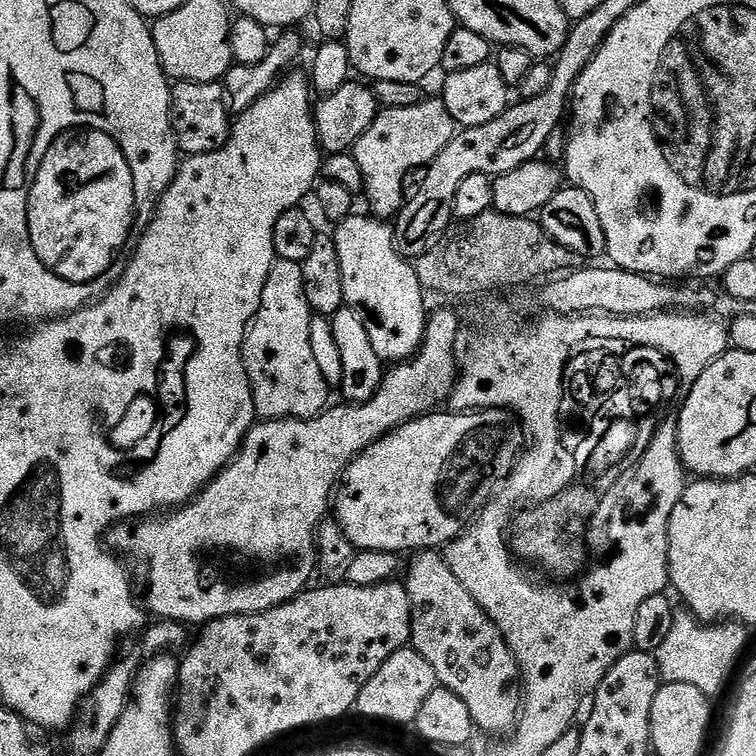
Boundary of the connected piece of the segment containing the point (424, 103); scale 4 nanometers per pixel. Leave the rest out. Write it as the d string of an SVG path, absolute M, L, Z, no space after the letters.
M422 98L414 106L384 108L380 111L370 130L362 134L354 149L358 170L362 170L364 175L363 195L368 196L368 204L372 207L369 208L371 215L385 222L399 216L406 203L404 179L415 168L427 169L434 158L438 158L438 154L446 150L457 131L458 125L440 98Z

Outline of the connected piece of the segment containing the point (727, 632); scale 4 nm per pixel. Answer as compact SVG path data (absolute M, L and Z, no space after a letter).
M680 610L676 613L671 632L654 653L661 679L669 684L697 686L705 696L714 698L745 648L751 629L746 624L733 620L700 625L691 613Z

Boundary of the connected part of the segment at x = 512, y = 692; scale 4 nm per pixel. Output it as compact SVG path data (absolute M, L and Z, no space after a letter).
M420 550L412 558L412 565L409 568L407 565L406 568L406 587L412 603L411 647L415 648L418 654L422 654L422 658L426 658L430 666L434 666L439 687L448 688L458 694L462 702L466 702L466 710L470 710L472 723L479 731L481 728L484 732L511 733L522 711L522 677L520 665L508 649L504 635L482 610L482 606L478 606L478 602L470 598L466 586L462 586L462 582L454 578L450 566L439 551Z

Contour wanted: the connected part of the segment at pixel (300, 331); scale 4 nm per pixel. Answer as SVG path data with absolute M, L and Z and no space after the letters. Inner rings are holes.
M277 259L266 278L258 314L244 335L244 369L252 383L256 415L261 421L310 420L329 407L330 389L326 378L322 378L322 370L318 370L318 361L310 347L310 322L313 315L312 307L306 302L300 266L289 260Z

